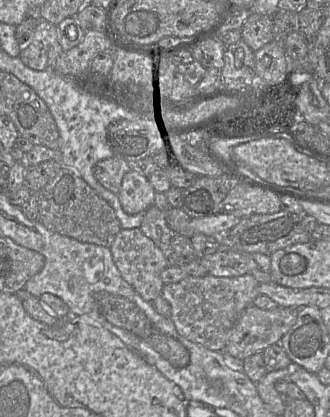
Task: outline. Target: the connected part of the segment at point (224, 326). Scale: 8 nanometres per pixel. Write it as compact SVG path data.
M250 273L237 277L188 275L180 282L164 285L160 295L169 303L171 320L181 336L207 349L223 351L241 313L259 295L259 284Z

